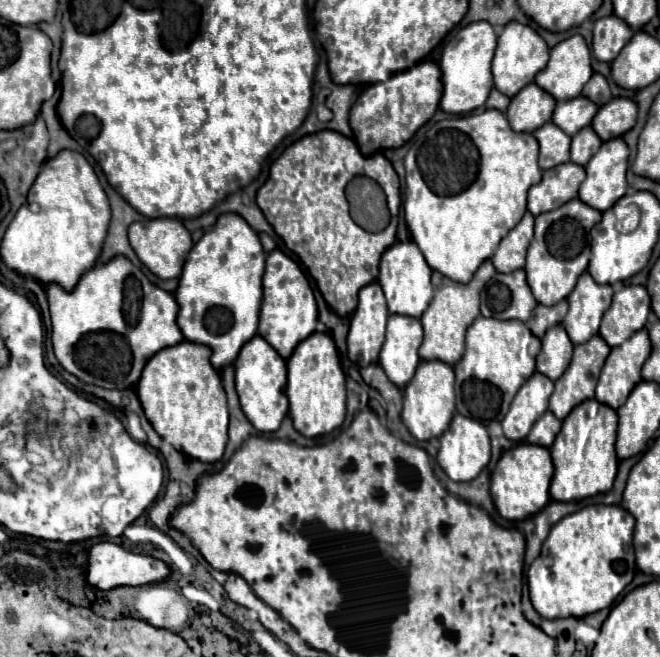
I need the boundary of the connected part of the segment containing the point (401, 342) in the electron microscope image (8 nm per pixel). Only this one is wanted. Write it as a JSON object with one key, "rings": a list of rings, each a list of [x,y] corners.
{"rings":[[[389,316],[385,332],[385,344],[381,348],[378,363],[387,378],[401,390],[413,378],[419,364],[419,346],[423,340],[423,328],[417,318]]]}

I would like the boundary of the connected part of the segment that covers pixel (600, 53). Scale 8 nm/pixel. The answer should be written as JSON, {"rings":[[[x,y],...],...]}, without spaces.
{"rings":[[[617,16],[597,20],[593,28],[593,56],[601,62],[613,62],[631,36],[633,30]]]}

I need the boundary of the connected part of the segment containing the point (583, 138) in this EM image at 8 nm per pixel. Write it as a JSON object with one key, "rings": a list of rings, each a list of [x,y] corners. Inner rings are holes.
{"rings":[[[591,126],[583,128],[571,140],[571,162],[585,166],[589,158],[599,150],[599,146],[601,146],[601,138],[593,132],[593,128]]]}

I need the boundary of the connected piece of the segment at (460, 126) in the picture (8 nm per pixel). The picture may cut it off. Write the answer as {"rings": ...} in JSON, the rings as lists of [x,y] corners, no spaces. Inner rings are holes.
{"rings":[[[485,110],[481,114],[467,114],[447,118],[425,132],[417,132],[405,156],[405,194],[403,210],[413,242],[423,252],[429,268],[441,272],[455,282],[469,282],[481,262],[489,260],[503,236],[527,212],[527,190],[541,182],[541,168],[537,164],[537,140],[533,134],[513,132],[503,112]]]}

